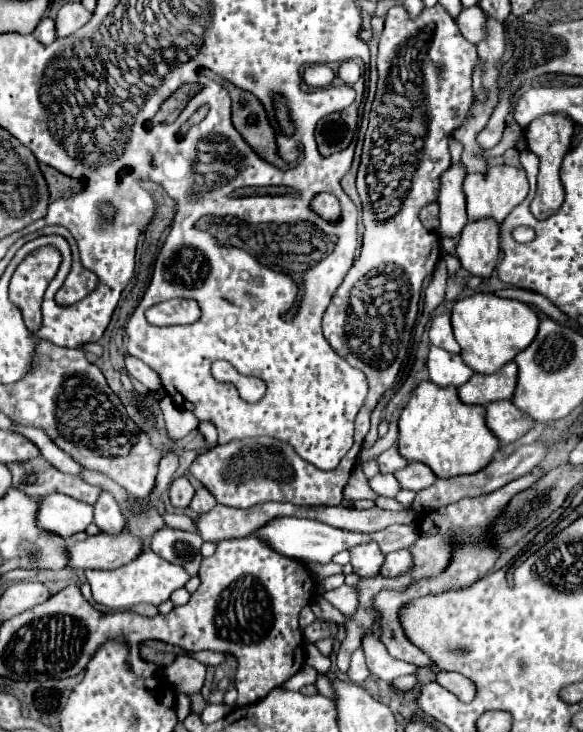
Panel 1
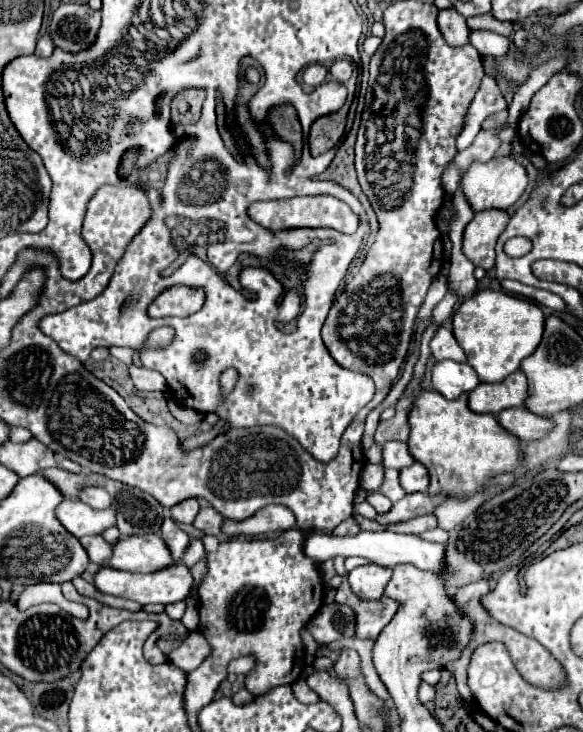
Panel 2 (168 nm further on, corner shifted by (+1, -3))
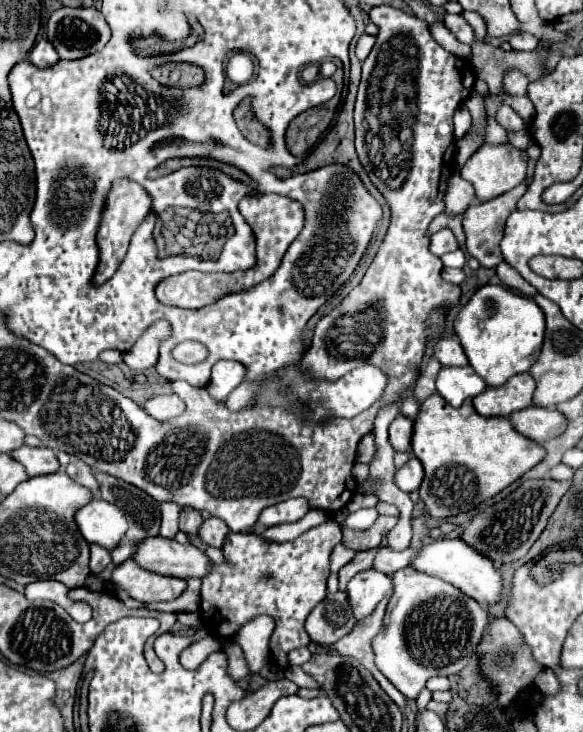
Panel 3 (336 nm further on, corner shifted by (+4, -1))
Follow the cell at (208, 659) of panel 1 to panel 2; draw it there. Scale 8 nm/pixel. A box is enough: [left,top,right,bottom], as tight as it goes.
[228,656,254,674]

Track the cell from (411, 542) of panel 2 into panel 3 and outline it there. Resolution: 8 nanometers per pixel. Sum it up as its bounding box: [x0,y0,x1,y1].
[413,538,503,604]

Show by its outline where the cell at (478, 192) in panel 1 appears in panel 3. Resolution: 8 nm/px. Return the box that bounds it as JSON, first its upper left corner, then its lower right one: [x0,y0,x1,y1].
[461,146,527,202]

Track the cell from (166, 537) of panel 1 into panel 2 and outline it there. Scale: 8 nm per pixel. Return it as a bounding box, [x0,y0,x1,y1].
[162,516,192,562]

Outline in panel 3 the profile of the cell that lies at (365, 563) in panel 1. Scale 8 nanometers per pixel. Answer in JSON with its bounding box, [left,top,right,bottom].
[347,568,391,622]

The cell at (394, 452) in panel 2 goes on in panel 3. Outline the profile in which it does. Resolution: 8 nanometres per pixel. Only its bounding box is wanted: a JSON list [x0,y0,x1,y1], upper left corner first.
[389,414,413,452]

